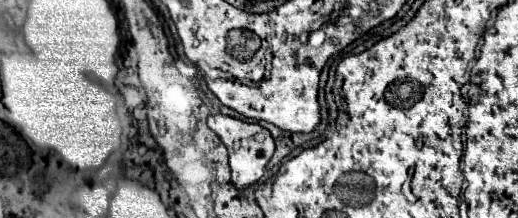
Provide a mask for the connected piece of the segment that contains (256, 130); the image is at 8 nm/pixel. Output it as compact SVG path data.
M224 114L208 116L208 126L218 134L218 138L222 140L222 144L228 150L232 182L236 184L236 188L246 188L246 186L252 186L254 182L258 182L264 174L268 160L274 154L274 140L272 140L270 132L256 122L244 122L244 120L232 118L232 116L224 116Z

